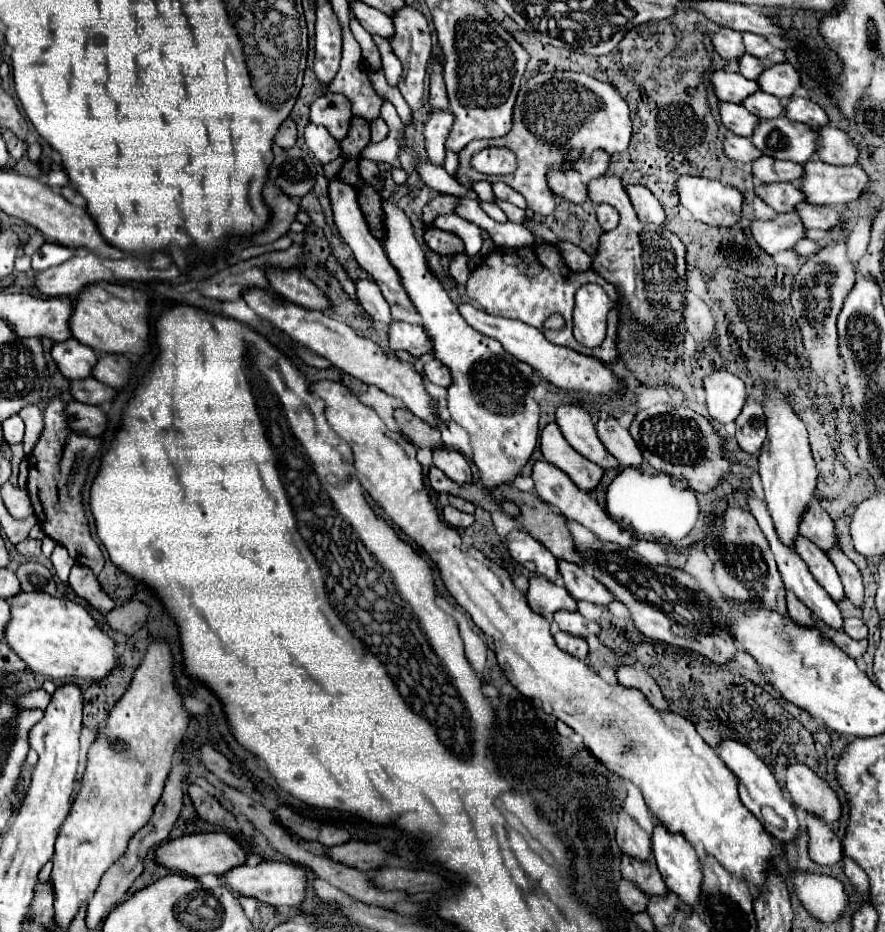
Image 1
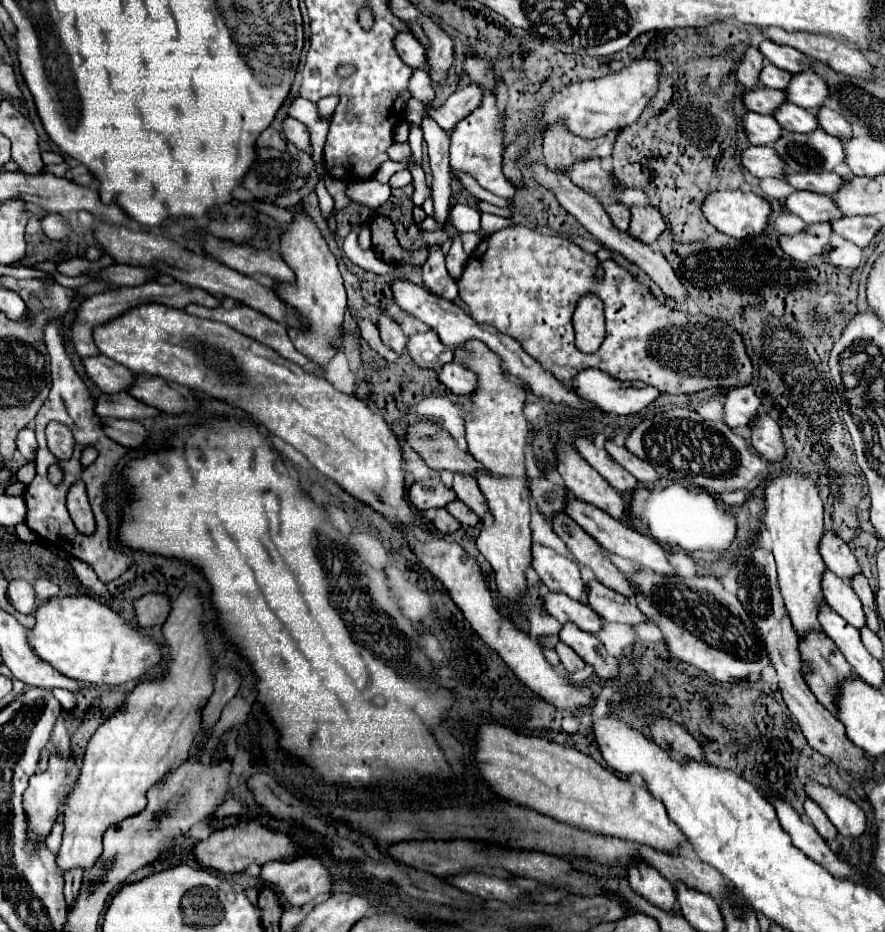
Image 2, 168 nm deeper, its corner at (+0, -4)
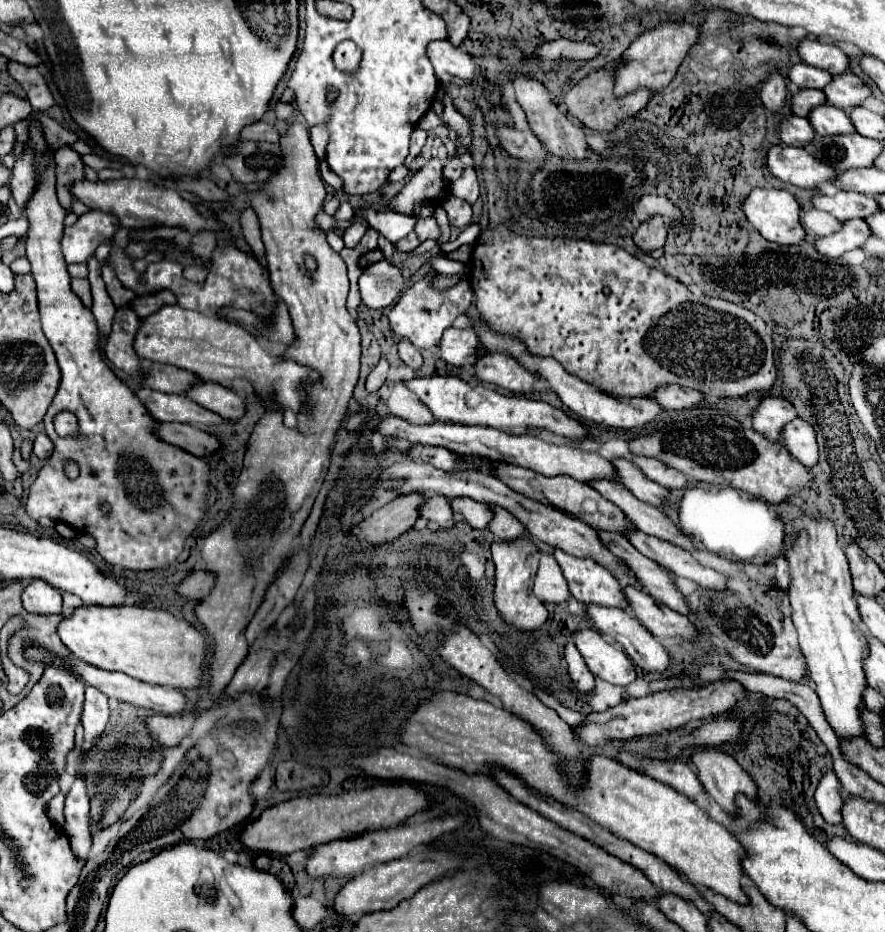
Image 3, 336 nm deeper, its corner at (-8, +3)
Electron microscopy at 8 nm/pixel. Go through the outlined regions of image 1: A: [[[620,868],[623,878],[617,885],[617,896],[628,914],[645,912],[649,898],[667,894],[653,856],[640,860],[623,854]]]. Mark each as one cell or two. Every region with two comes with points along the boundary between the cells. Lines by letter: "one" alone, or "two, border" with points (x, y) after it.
A: two, border (623, 878), (630, 878), (649, 897)

